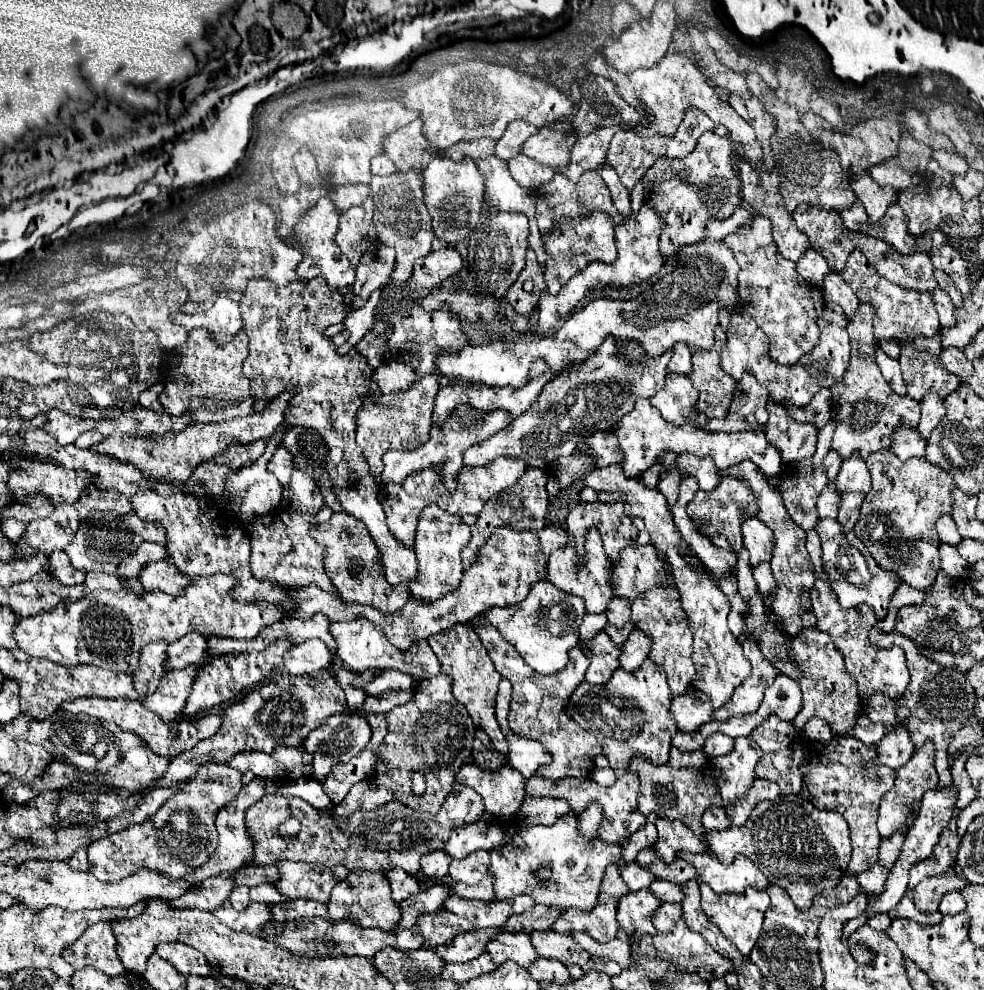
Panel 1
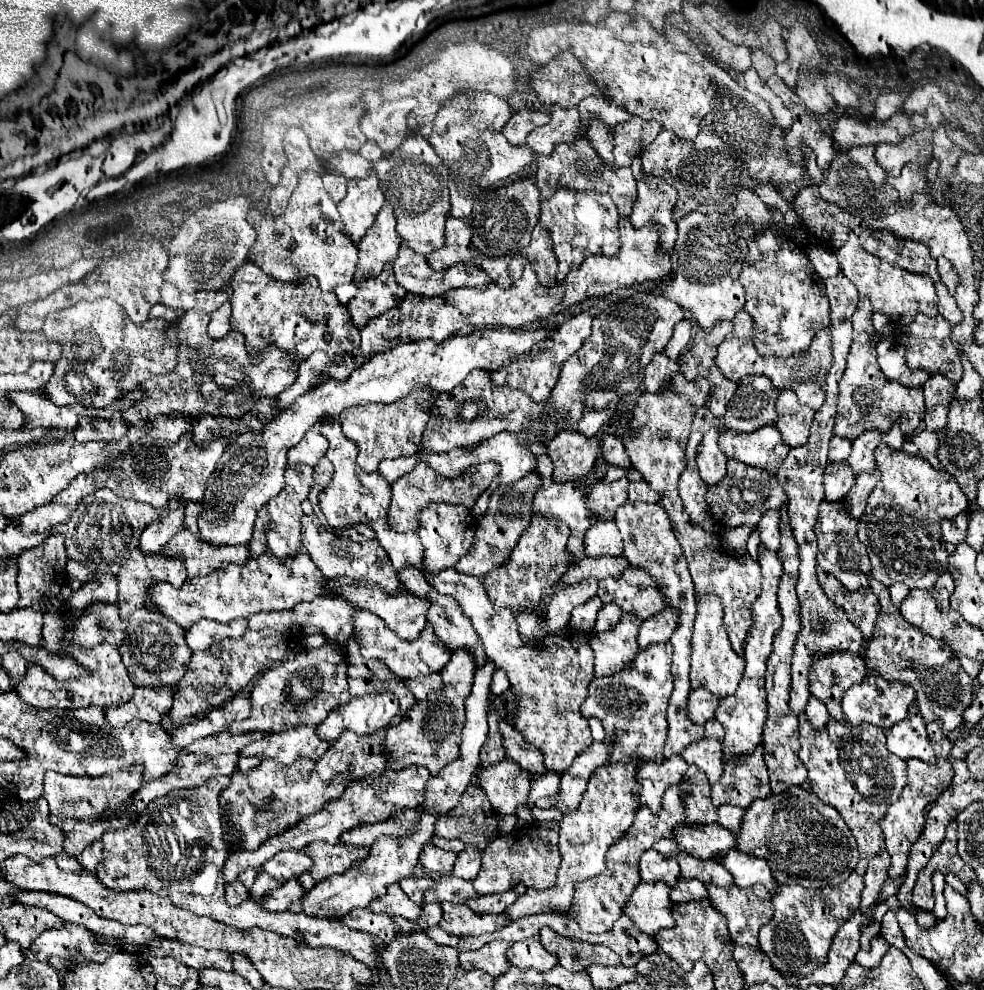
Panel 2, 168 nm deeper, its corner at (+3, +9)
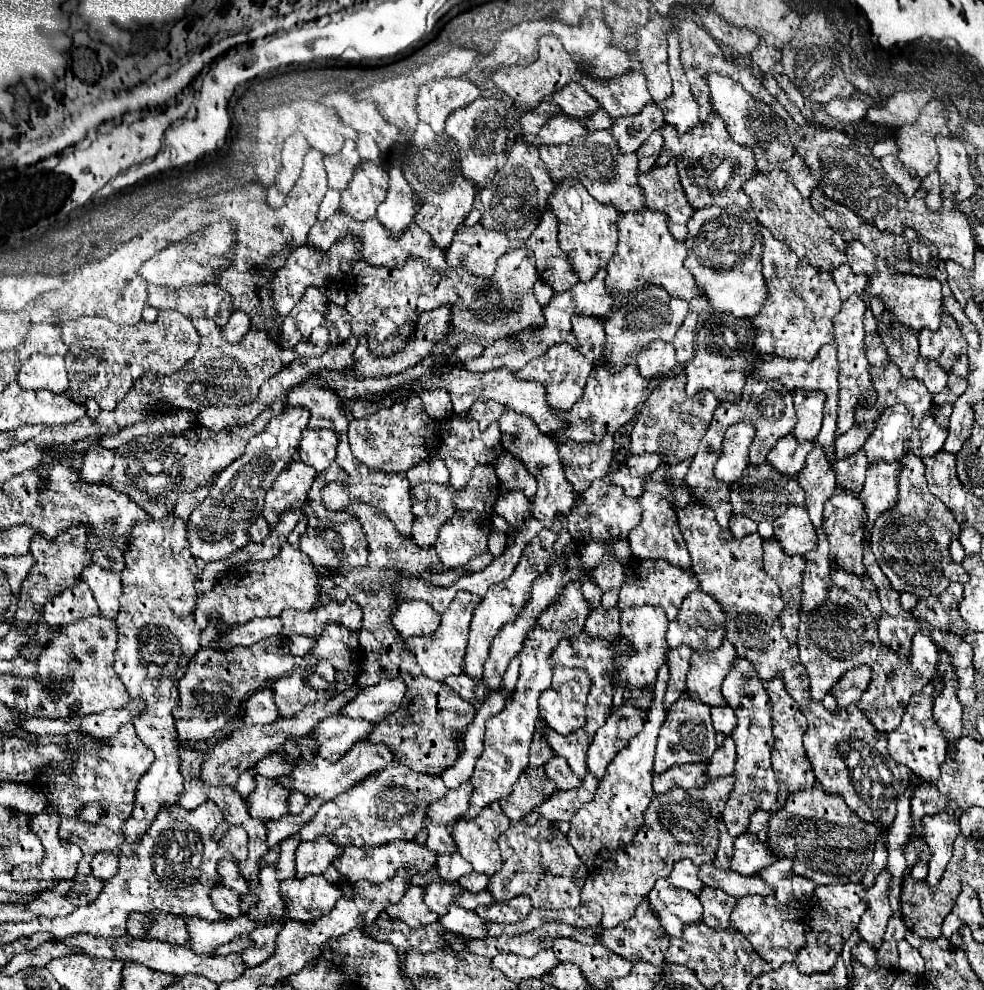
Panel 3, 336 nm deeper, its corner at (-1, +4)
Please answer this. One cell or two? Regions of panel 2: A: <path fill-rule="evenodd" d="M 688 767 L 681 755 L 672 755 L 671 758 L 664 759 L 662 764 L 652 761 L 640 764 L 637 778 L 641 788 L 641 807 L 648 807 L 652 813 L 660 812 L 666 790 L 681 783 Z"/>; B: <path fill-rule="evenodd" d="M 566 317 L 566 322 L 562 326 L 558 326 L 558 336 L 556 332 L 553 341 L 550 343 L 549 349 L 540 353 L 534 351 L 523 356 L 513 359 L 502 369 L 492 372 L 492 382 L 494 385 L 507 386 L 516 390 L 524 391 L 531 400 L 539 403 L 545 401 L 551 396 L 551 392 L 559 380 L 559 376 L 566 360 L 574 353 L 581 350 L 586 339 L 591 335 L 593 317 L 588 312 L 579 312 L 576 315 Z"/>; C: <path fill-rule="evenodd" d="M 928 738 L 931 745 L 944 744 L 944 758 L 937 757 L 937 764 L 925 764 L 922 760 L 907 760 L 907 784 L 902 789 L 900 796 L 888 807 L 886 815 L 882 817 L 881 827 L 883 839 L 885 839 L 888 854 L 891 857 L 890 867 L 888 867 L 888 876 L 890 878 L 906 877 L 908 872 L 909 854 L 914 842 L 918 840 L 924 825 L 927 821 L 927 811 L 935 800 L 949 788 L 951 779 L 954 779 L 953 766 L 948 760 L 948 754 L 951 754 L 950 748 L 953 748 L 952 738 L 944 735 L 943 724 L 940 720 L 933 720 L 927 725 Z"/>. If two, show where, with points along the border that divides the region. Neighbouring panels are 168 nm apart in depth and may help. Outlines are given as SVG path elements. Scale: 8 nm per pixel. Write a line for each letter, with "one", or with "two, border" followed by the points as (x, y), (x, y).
A: one
B: one
C: one

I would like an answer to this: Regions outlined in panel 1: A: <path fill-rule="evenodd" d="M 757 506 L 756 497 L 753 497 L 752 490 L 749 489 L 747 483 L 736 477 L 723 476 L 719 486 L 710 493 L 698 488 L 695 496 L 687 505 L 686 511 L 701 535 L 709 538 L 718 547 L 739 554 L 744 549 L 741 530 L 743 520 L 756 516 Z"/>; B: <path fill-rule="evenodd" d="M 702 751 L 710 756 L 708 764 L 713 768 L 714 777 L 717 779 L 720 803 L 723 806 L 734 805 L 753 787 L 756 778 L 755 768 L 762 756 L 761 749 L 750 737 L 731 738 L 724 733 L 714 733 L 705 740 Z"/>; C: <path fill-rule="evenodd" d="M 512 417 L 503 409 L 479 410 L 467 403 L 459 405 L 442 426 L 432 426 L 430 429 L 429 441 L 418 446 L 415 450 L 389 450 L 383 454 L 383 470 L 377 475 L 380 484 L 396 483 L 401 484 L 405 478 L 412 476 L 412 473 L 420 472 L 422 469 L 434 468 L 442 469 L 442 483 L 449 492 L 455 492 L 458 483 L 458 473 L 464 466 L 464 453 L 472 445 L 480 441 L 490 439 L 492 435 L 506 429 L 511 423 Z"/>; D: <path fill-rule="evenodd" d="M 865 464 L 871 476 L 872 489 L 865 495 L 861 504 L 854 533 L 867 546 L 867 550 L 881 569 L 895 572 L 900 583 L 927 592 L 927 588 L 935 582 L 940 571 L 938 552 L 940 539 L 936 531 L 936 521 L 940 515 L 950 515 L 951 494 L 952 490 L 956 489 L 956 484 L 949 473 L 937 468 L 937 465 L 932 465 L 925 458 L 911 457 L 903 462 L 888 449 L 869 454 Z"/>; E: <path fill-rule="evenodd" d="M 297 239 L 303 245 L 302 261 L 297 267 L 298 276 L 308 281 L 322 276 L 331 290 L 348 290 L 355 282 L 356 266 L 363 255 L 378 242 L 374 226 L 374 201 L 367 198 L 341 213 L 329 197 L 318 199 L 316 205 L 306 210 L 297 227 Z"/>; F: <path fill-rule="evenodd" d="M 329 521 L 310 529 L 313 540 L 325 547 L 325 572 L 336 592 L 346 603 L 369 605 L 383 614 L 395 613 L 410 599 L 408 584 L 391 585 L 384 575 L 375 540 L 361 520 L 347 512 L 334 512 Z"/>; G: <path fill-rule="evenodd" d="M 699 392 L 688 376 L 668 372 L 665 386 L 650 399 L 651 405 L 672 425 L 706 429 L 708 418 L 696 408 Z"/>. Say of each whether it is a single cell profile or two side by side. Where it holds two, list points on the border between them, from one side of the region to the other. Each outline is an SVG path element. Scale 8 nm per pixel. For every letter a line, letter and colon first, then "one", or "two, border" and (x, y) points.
A: one
B: two, border (734, 738), (733, 747), (729, 752), (710, 758)
C: one
D: one
E: two, border (339, 221), (334, 241), (355, 268)
F: one
G: one

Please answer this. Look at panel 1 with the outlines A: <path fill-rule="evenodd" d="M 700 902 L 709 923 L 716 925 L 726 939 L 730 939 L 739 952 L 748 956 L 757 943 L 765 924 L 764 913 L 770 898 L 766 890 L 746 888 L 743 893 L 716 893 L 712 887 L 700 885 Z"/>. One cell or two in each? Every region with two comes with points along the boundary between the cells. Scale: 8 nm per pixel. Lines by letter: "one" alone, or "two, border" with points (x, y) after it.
A: one

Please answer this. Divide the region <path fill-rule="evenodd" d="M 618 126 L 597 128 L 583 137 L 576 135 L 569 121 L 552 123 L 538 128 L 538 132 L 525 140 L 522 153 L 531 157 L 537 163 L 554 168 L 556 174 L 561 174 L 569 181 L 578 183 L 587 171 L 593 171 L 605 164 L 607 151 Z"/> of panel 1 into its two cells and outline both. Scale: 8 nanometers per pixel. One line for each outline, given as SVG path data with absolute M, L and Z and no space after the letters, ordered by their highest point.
M569 121L552 123L538 128L538 132L525 140L522 153L547 167L565 167L578 135Z
M618 126L597 128L583 137L578 136L570 151L570 161L565 167L554 168L569 181L578 183L587 171L593 171L605 164L607 151Z

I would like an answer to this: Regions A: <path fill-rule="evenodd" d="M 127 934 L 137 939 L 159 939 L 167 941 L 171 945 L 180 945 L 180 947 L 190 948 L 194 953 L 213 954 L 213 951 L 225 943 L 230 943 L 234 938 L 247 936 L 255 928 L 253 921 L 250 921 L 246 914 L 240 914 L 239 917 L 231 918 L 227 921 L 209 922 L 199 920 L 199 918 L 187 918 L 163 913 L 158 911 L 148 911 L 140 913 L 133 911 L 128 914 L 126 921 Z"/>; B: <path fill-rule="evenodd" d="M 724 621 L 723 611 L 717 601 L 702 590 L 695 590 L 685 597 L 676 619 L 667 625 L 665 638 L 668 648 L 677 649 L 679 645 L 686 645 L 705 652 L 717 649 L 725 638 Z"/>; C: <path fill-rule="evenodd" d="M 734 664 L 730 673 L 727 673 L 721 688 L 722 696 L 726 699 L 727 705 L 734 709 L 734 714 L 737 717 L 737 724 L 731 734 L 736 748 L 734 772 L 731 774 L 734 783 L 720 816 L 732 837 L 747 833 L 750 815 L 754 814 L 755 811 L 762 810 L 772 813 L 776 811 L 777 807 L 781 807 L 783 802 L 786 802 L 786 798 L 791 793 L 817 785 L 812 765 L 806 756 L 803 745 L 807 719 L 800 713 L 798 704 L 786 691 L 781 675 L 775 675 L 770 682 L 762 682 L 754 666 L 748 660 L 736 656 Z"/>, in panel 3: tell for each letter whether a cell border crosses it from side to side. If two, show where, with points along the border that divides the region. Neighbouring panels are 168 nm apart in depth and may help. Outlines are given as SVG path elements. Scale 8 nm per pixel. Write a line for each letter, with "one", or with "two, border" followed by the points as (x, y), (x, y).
A: two, border (183, 918), (188, 930), (189, 947)
B: one
C: two, border (765, 682), (773, 736), (770, 763), (778, 786), (778, 806)

